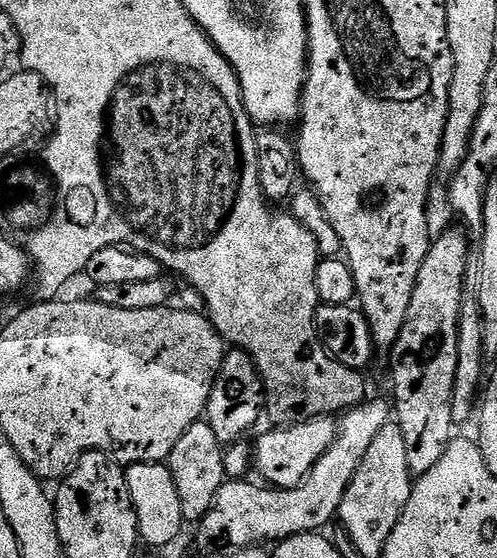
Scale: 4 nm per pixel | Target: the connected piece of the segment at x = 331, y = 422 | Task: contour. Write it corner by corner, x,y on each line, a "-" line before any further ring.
333,416
317,417
311,421
302,421
299,425
288,425
285,427
271,428
271,433
266,433
258,442
252,445
252,465
263,482
275,489
295,489
316,467
316,463
325,455
338,438
339,422

